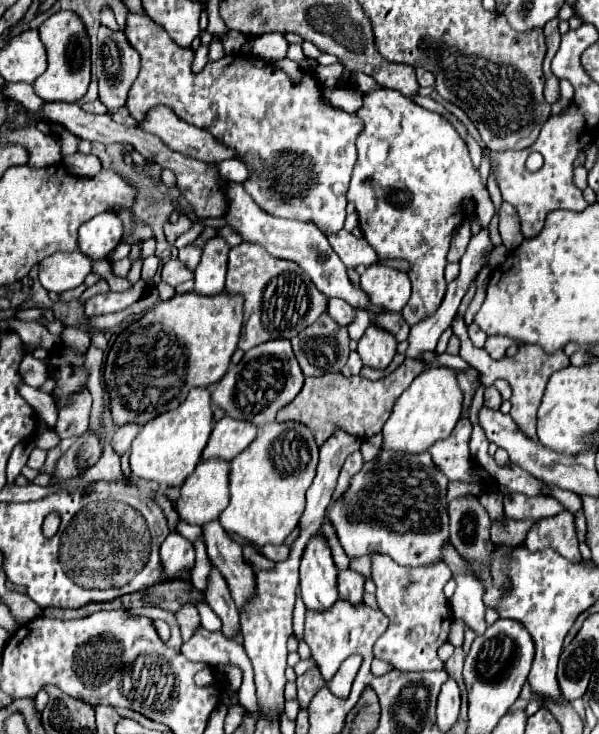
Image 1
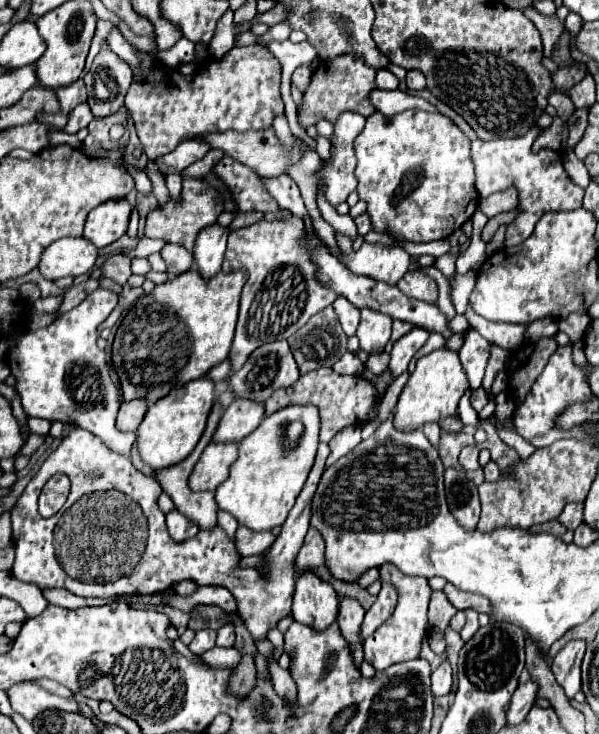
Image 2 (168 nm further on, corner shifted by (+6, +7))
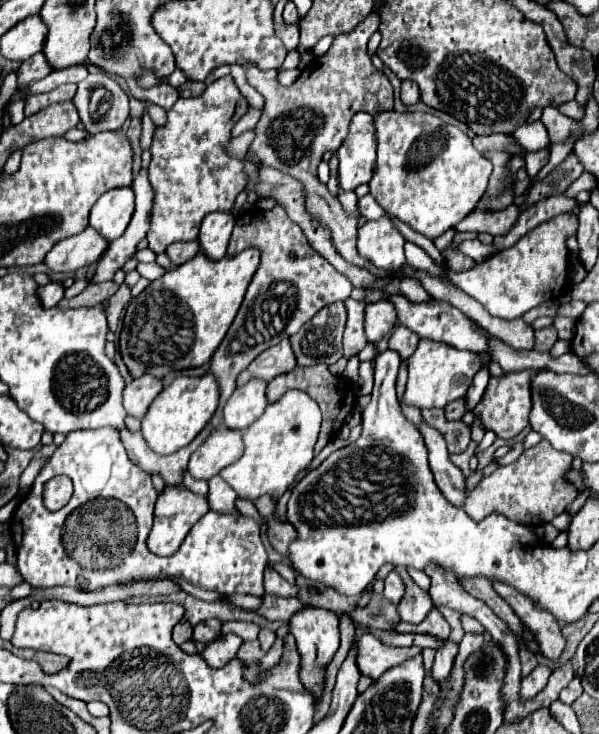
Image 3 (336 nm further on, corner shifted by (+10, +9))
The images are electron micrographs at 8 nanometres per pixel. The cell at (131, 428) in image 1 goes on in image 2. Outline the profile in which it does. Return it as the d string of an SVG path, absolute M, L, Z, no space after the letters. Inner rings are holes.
M130 401L130 403L122 403L120 411L118 411L118 419L116 419L116 427L120 431L136 431L140 421L144 419L146 413L146 403L142 401Z

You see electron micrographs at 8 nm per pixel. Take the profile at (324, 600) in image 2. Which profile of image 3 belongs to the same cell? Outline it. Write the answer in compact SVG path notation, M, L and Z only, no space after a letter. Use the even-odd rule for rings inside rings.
M302 609L290 619L292 635L296 639L296 649L300 655L300 681L306 691L314 697L314 705L320 701L326 685L326 667L330 665L334 653L340 647L340 633L338 633L338 615L326 609Z

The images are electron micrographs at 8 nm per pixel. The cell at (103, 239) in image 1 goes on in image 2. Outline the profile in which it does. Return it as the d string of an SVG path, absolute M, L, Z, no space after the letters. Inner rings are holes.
M126 199L106 201L98 205L88 213L84 225L84 237L96 247L110 245L112 241L120 239L126 233L130 211L132 207L128 205Z

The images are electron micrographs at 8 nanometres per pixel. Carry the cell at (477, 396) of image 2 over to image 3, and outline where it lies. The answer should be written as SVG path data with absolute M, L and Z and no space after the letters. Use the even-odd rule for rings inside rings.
M458 399L458 401L450 403L450 405L446 405L444 407L444 413L446 413L446 419L448 421L458 421L466 413L464 411L464 399Z

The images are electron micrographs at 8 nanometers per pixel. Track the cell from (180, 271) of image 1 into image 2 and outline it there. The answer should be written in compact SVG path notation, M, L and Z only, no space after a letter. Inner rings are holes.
M168 243L162 251L160 251L162 259L166 261L166 267L168 267L168 275L170 277L178 277L186 271L192 269L194 265L194 257L190 251L186 251L184 247L178 247L178 245L172 245Z

